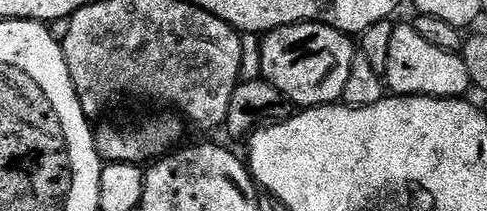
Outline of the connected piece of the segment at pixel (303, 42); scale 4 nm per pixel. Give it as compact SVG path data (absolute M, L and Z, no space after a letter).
M289 24L273 28L261 37L262 75L267 84L280 90L290 103L299 109L320 108L323 104L337 104L344 94L352 58L356 51L347 33L327 24Z

